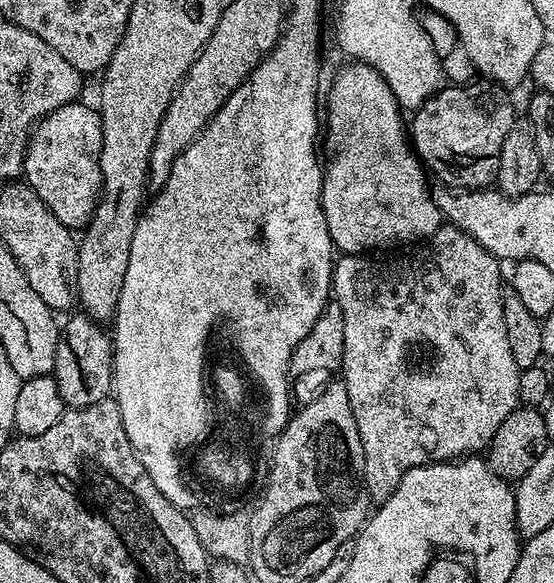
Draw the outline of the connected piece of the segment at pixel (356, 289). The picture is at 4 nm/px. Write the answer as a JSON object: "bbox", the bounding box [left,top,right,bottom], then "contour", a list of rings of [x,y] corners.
{"bbox":[331,226,519,505],"contour":[[[442,226],[435,230],[414,252],[405,252],[402,256],[389,256],[386,260],[372,260],[369,254],[341,254],[333,265],[331,296],[343,310],[343,358],[340,375],[347,386],[347,398],[351,398],[351,414],[355,414],[355,426],[359,430],[359,442],[363,446],[365,461],[365,493],[374,505],[381,504],[399,486],[403,474],[424,464],[453,462],[470,454],[488,449],[495,430],[503,426],[503,418],[519,406],[519,374],[515,358],[511,354],[511,345],[507,343],[507,325],[503,323],[503,302],[501,294],[501,268],[496,256],[488,252],[479,242],[463,231],[462,228]]]}

